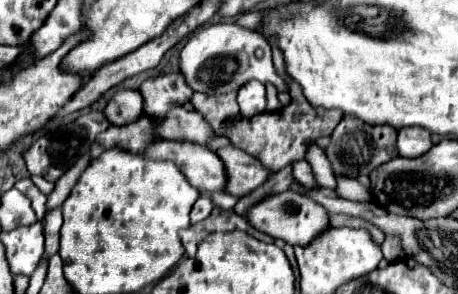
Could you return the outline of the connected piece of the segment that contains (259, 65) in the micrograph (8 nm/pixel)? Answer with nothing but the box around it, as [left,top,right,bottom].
[178,22,288,96]

